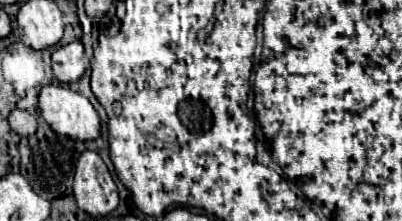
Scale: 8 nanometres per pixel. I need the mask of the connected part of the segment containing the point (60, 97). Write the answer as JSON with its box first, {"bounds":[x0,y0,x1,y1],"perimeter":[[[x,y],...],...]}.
{"bounds":[38,85,100,141],"perimeter":[[[46,85],[40,91],[38,109],[44,121],[58,135],[76,141],[100,137],[100,115],[92,103],[66,85]]]}

